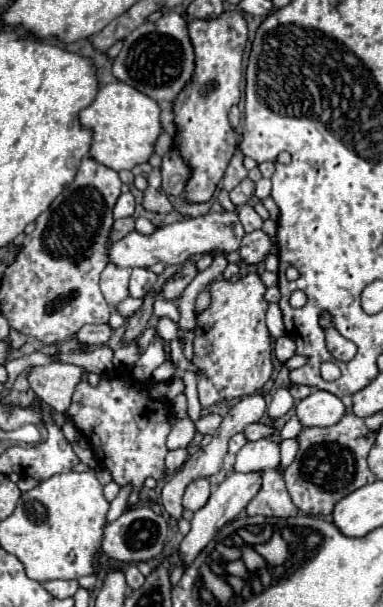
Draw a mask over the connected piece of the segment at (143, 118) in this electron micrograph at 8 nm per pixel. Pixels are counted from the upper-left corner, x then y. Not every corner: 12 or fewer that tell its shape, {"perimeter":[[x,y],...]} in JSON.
{"perimeter":[[121,81],[79,113],[89,157],[113,171],[147,163],[157,103]]}

